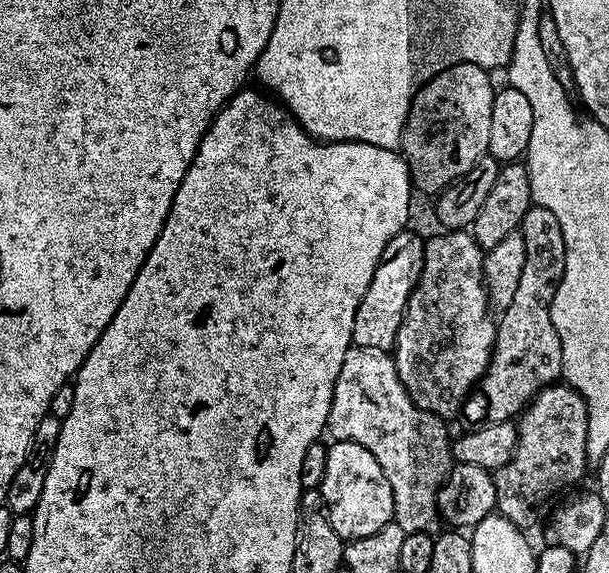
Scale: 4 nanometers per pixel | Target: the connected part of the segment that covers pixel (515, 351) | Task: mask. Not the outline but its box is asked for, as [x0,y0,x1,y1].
[461,206,565,425]

